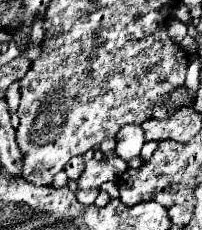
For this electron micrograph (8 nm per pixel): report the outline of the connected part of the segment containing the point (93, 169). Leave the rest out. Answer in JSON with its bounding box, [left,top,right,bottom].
[76,153,128,189]

